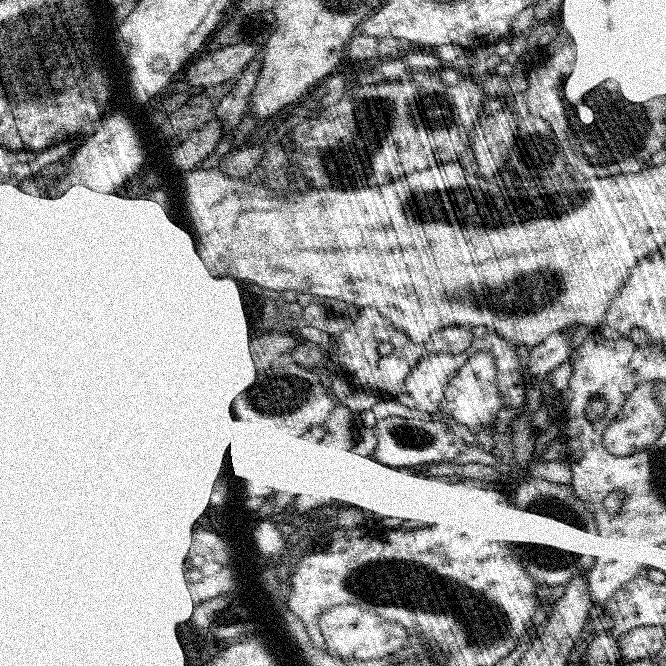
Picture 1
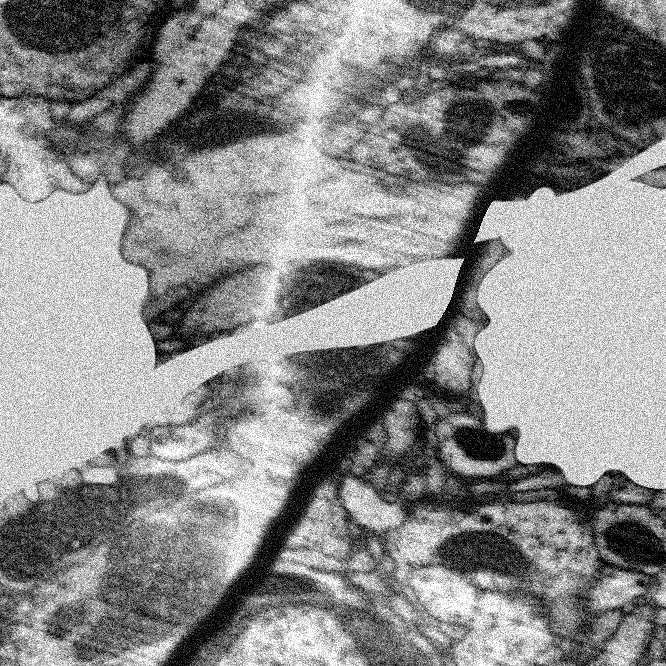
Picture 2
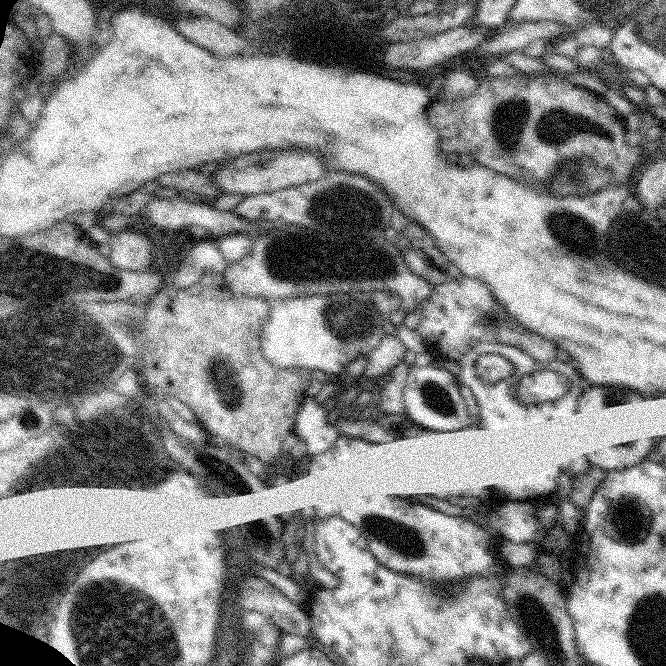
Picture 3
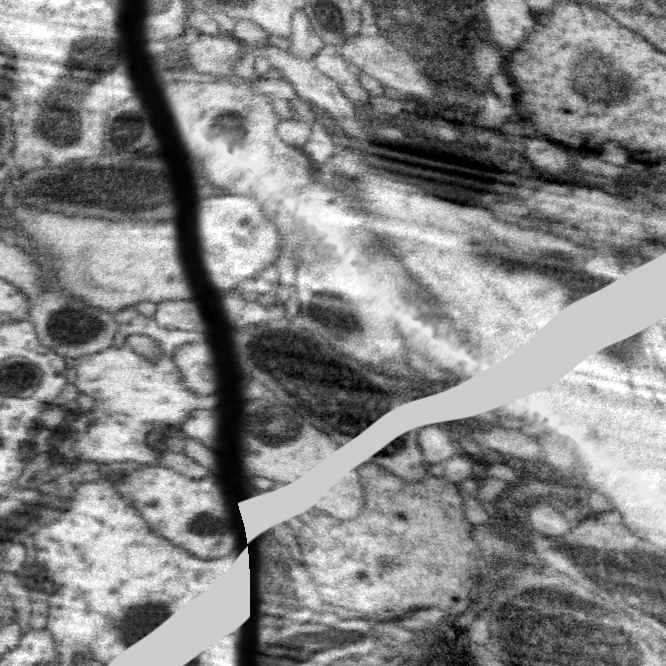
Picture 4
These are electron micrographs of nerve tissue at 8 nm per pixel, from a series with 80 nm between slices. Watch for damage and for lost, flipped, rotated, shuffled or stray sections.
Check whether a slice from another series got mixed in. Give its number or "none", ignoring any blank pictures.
none

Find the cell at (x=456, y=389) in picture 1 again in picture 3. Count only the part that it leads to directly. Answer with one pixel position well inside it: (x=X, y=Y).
(x=539, y=386)

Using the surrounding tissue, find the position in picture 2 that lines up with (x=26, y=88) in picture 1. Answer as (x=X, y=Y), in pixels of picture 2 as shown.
(x=57, y=42)

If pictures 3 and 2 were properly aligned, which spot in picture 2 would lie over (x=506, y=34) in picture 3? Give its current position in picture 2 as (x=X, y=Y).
(x=368, y=64)

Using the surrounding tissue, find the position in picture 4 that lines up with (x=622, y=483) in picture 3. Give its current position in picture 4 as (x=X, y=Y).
(x=43, y=357)

